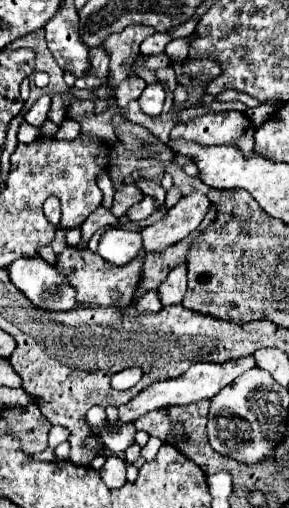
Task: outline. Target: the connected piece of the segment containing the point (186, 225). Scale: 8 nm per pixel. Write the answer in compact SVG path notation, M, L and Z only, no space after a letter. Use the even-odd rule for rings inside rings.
M193 190L193 194L183 196L173 208L167 210L163 220L141 230L143 248L147 252L161 252L163 248L185 238L203 222L209 204L207 194L203 192Z

